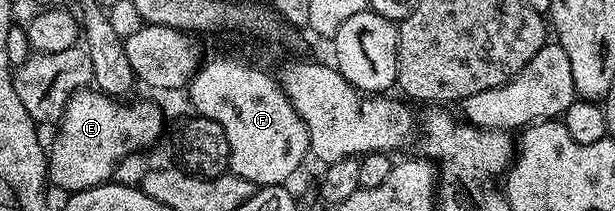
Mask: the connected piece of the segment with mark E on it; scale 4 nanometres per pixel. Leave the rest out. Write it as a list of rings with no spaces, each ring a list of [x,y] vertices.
[[[89,88],[68,101],[58,129],[47,151],[48,181],[55,189],[57,186],[63,192],[75,192],[103,186],[127,154],[136,154],[159,140],[160,133],[165,133],[166,122],[164,126],[164,114],[152,102],[128,103]]]

